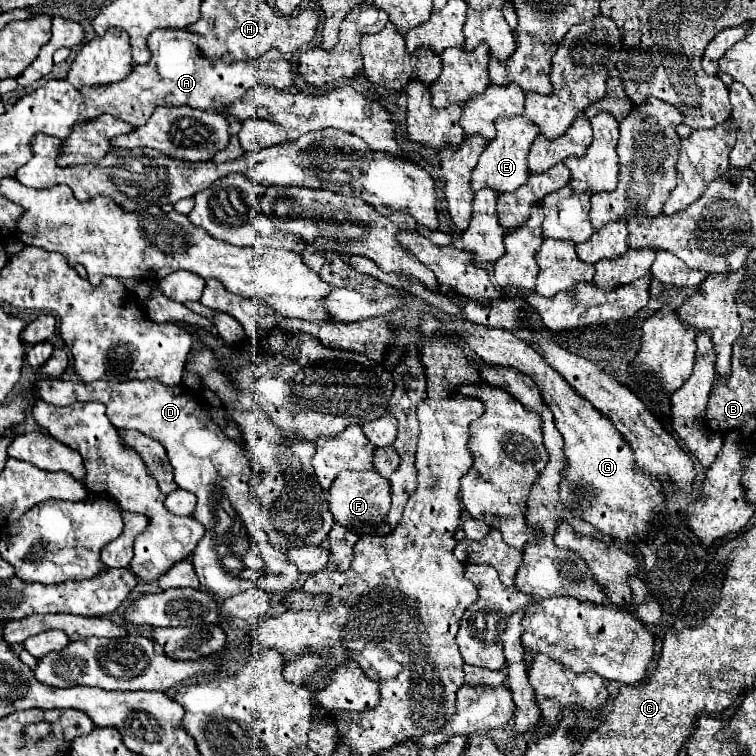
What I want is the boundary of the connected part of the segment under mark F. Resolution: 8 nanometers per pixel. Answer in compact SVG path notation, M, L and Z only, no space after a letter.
M343 470L335 478L333 486L329 488L327 500L329 500L329 512L333 514L337 524L347 526L349 530L355 530L357 534L367 534L373 528L379 528L385 524L385 518L391 506L391 486L375 470L369 470L369 472Z

